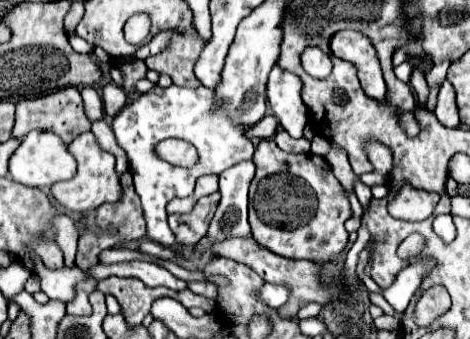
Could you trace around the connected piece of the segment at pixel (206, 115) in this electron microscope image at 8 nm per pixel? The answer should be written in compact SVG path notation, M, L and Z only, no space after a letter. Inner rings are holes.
M171 85L167 89L155 87L153 91L139 95L113 119L115 139L129 157L129 171L133 173L135 191L143 203L145 221L147 221L145 237L165 247L171 247L175 243L175 235L167 225L167 213L165 213L167 203L175 197L189 197L193 193L197 177L209 173L219 175L241 161L249 161L255 151L253 143L243 137L243 129L235 127L227 119L227 115L215 105L213 95L215 95L213 89L207 87L199 89L177 87L177 85ZM169 137L191 141L197 147L199 160L195 166L187 169L169 165L155 155L153 151L155 145Z

